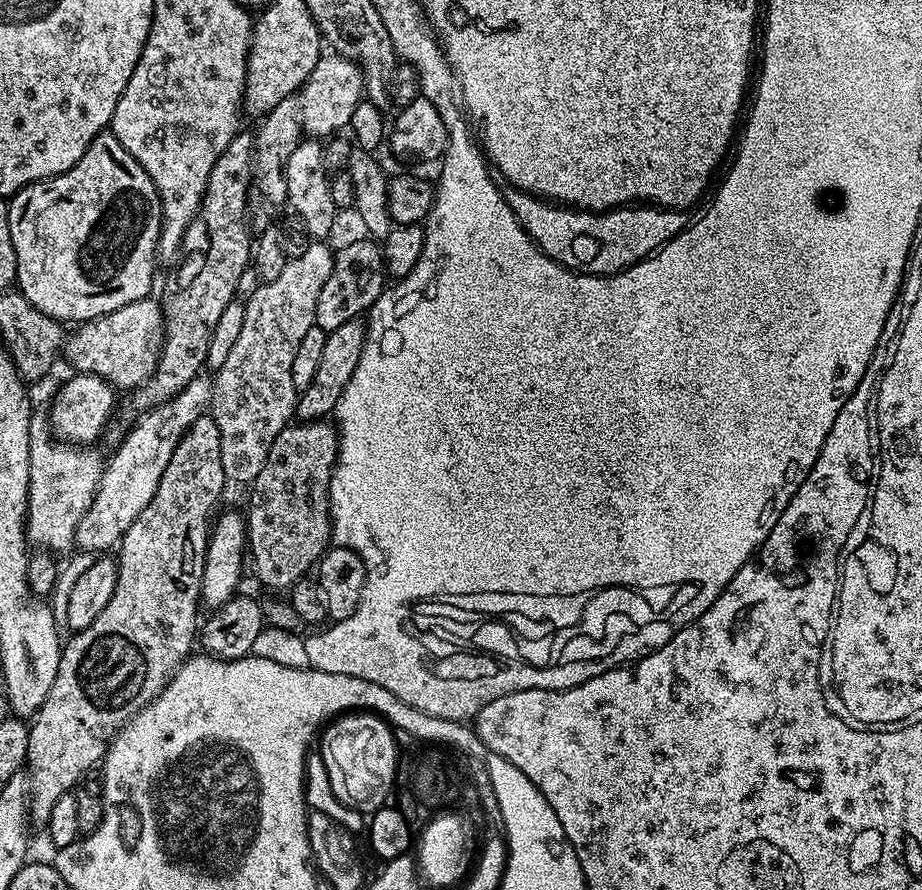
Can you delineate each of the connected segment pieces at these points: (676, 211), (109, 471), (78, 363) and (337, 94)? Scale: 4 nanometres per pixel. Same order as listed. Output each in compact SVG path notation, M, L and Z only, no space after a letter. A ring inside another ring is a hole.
M499 174L493 175L492 181L494 186L500 189L506 206L510 206L510 210L514 210L514 218L518 218L522 230L526 230L528 237L550 259L558 261L563 268L570 268L577 274L613 276L616 272L622 272L631 264L637 264L639 260L651 256L665 242L673 240L679 232L684 231L690 223L689 217L684 217L687 215L682 214L679 208L662 208L643 202L635 202L610 208L607 211L589 211L586 208L576 208L538 198L534 194L524 192L521 188L514 187L505 176Z
M191 380L172 400L149 407L149 412L137 422L136 428L130 429L128 437L117 446L112 460L110 456L104 465L104 473L98 490L90 502L90 510L86 510L82 522L78 522L76 527L75 547L79 551L102 554L107 550L115 549L126 534L126 530L130 530L134 518L138 518L138 514L142 514L142 510L150 506L150 498L154 498L154 490L158 490L158 482L162 482L162 474L166 471L166 465L170 462L171 456L174 455L174 446L178 446L184 432L190 430L190 426L199 418L196 412L198 408L194 406L194 390L196 386Z
M145 298L138 302L130 302L130 306L122 306L122 310L114 310L105 316L93 320L85 320L72 337L63 341L62 356L73 364L77 373L89 372L102 378L113 388L143 389L152 375L156 372L156 363L160 361L162 341L164 338L164 309L161 308L159 299Z
M321 55L310 78L298 93L301 129L312 138L328 138L339 133L336 132L339 128L347 129L354 114L354 106L360 104L363 96L364 76L360 73L359 64L344 56Z

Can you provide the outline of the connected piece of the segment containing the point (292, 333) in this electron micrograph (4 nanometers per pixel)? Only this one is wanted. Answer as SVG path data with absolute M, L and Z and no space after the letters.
M324 242L309 243L306 254L302 254L298 258L289 260L286 270L282 270L282 274L278 278L274 278L274 282L269 284L261 283L258 290L254 290L252 297L244 304L246 310L246 319L242 330L238 334L238 338L234 341L233 348L230 349L230 355L226 358L226 362L222 362L222 366L215 373L214 387L212 390L212 402L210 405L210 415L214 418L214 422L218 422L218 434L222 438L222 470L224 471L225 481L236 484L251 485L254 478L258 478L258 470L262 470L262 466L266 462L266 454L270 454L270 446L274 442L274 438L278 438L278 434L282 429L288 427L293 419L296 410L296 397L298 395L294 386L294 378L290 378L290 366L294 366L294 354L298 350L298 342L302 342L302 337L306 335L306 330L314 327L316 322L316 307L318 306L318 290L322 290L326 278L330 278L330 270L332 269L333 249Z

